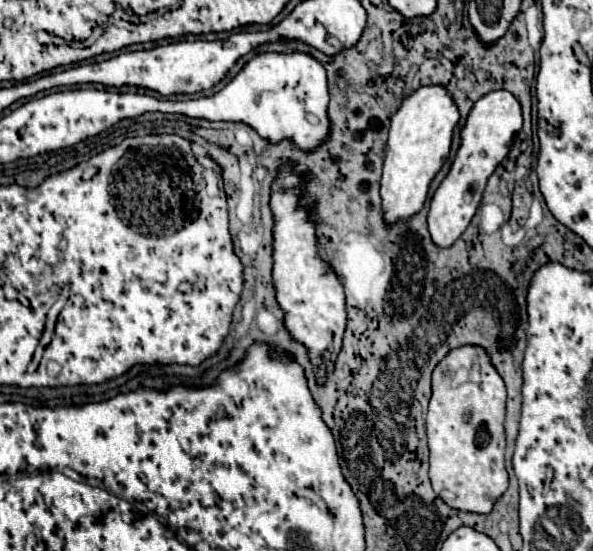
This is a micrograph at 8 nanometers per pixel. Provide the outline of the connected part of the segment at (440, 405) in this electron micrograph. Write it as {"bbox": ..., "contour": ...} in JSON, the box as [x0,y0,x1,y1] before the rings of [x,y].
{"bbox":[426,344,508,514],"contour":[[[466,344],[450,350],[432,372],[432,398],[426,418],[430,446],[430,480],[434,492],[452,508],[476,514],[488,514],[494,500],[508,488],[508,472],[504,466],[504,416],[506,416],[506,386],[494,370],[490,356],[482,346]]]}

